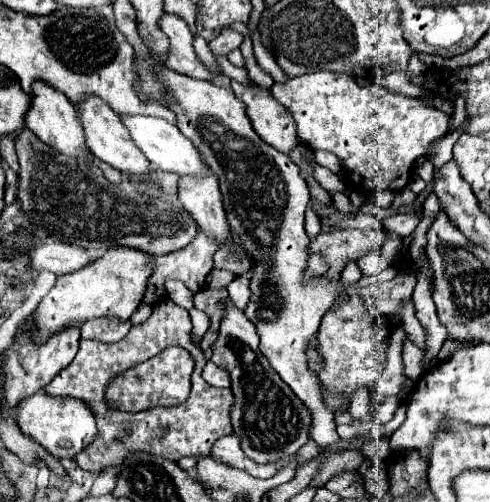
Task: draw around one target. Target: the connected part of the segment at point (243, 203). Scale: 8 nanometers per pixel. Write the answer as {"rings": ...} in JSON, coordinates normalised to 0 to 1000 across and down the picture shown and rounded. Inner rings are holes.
{"rings":[[[331,133],[327,153],[355,193],[351,217],[363,233],[363,257],[416,305],[424,333],[449,357],[457,420],[465,424],[473,464],[522,520],[510,560],[514,596],[498,627],[522,647],[531,699],[637,823],[633,871],[653,894],[669,894],[694,878],[694,871],[686,863],[682,823],[661,807],[661,775],[653,775],[645,743],[629,735],[629,687],[637,687],[637,671],[645,671],[653,631],[661,631],[690,580],[698,580],[698,564],[653,556],[616,560],[616,540],[629,520],[624,492],[633,484],[620,460],[620,420],[633,392],[624,357],[588,309],[547,293],[522,273],[498,209],[478,193],[473,177],[392,157],[339,133]]]}

